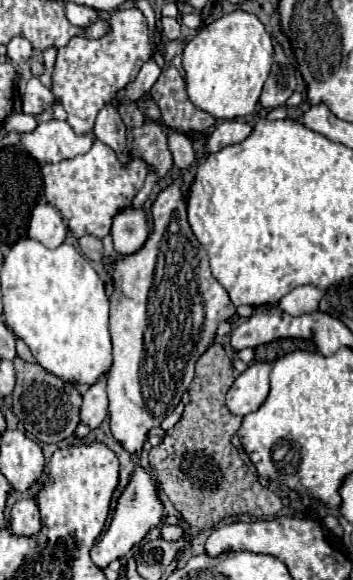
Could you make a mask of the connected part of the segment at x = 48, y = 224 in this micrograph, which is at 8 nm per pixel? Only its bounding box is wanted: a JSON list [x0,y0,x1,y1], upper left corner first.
[28,204,68,248]

